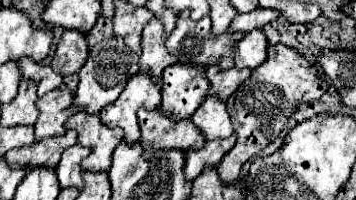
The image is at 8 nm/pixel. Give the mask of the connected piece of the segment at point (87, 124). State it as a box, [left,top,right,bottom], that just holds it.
[66,112,124,172]

